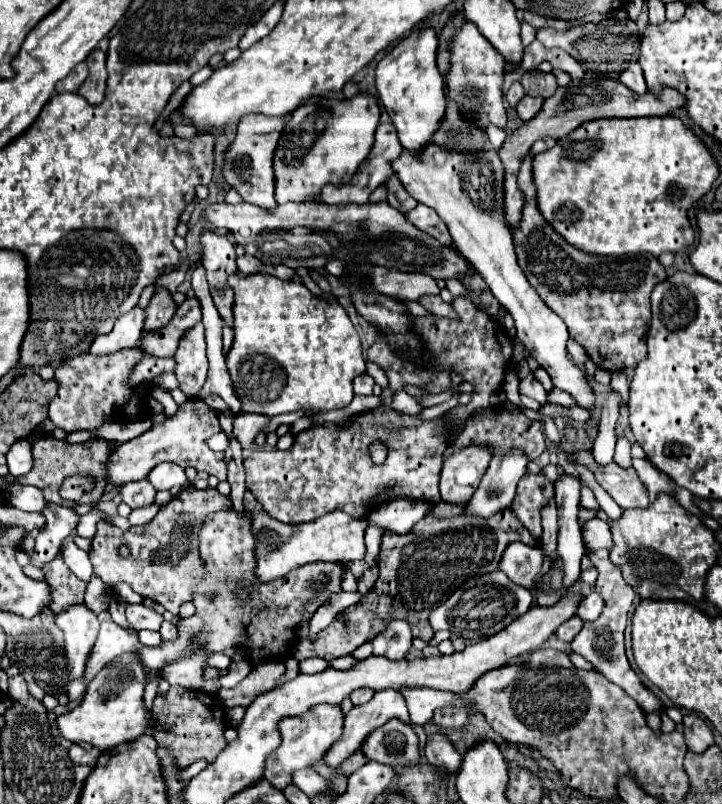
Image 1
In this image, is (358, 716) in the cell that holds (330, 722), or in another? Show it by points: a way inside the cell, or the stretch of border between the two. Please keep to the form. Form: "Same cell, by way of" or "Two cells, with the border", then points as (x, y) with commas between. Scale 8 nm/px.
Two cells, with the border (324, 761), (325, 755), (328, 753), (329, 747), (332, 747), (341, 738), (341, 735), (343, 734), (343, 723), (345, 715)

